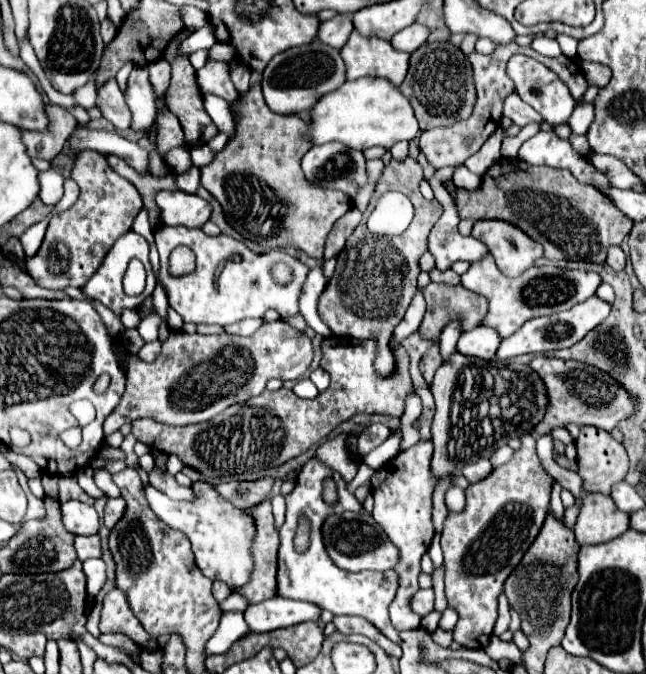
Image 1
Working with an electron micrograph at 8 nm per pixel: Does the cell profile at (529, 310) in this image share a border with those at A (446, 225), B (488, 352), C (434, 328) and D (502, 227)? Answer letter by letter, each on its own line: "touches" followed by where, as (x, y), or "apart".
A: touches (479, 260)
B: touches (493, 329)
C: touches (478, 294)
D: touches (504, 273)

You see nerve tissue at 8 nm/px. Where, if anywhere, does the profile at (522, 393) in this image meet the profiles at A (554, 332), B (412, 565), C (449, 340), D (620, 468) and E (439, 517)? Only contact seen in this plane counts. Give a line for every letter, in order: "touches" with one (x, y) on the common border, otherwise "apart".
A: touches (504, 359)
B: touches (430, 461)
C: touches (449, 357)
D: apart
E: touches (443, 478)

